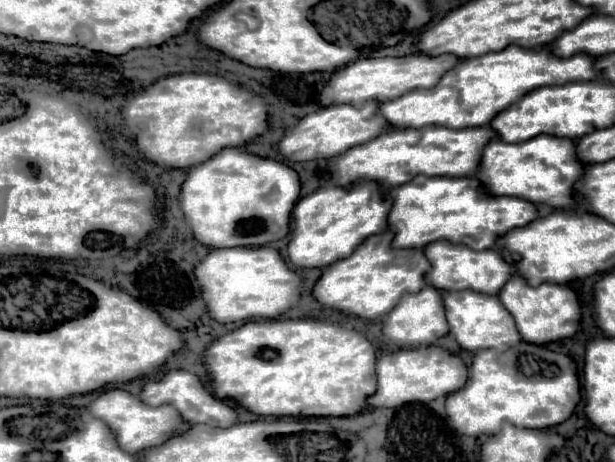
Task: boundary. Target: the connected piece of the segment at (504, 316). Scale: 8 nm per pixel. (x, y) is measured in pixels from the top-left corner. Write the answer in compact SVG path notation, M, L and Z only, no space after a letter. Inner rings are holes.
M445 292L445 308L447 308L447 320L451 326L451 334L455 340L461 344L465 350L483 350L483 348L493 348L493 350L507 350L513 348L515 344L523 342L513 316L503 308L501 300L497 296L483 296L481 292Z

